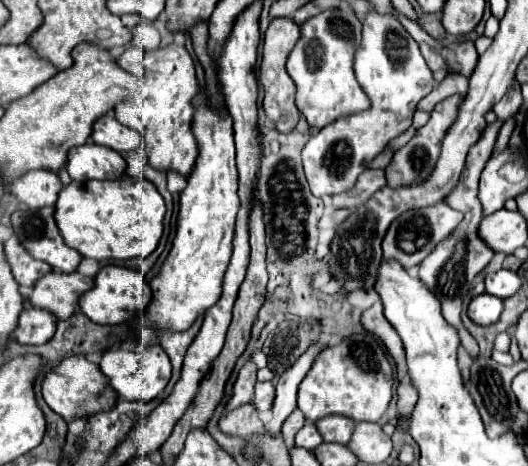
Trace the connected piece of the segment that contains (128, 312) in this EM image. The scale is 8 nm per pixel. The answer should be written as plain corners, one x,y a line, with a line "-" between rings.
103,266
95,276
93,288
81,296
79,306
83,314
97,324
121,324
141,316
149,300
151,300
151,288
137,270
121,268
121,266

